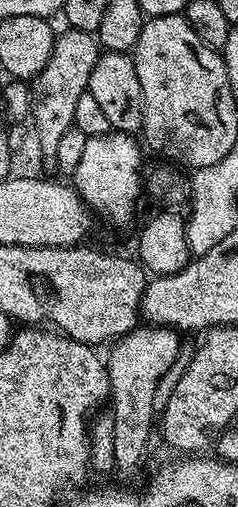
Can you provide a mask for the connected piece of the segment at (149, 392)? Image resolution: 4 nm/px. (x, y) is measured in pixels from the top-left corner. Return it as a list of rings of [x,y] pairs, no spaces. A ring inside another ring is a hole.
[[[160,326],[135,328],[112,343],[109,356],[106,355],[106,368],[113,404],[113,448],[117,474],[133,475],[145,454],[151,438],[151,428],[157,416],[157,384],[163,372],[172,364],[179,352],[180,335],[172,328]],[[179,337],[179,338],[178,338]]]

